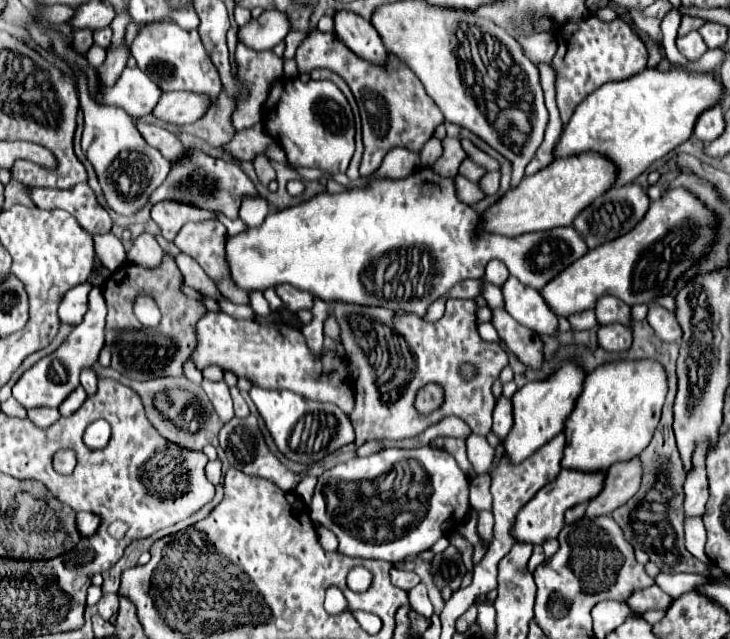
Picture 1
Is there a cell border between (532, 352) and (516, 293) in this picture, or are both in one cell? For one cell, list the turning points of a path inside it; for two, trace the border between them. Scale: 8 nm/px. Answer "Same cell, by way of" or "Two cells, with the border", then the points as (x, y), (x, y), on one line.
Two cells, with the border (505, 310), (519, 324), (525, 325), (539, 334)

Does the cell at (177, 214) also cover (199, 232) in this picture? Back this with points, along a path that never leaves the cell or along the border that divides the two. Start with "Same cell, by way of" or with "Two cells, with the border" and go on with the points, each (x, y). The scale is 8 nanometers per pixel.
Two cells, with the border (174, 242), (176, 235), (178, 235), (178, 233), (182, 230), (182, 227), (184, 225), (187, 225), (191, 222), (218, 220)

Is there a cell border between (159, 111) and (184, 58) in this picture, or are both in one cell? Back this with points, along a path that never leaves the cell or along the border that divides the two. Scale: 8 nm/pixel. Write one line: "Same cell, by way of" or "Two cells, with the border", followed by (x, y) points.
Two cells, with the border (163, 92), (181, 90), (193, 91), (196, 93), (206, 94), (207, 96), (210, 96), (212, 103)

